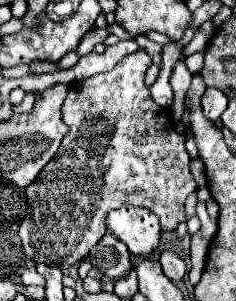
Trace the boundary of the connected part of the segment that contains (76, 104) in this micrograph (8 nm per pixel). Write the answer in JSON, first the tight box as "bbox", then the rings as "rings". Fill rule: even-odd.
{"bbox":[18,48,196,268],"rings":[[[140,48],[138,52],[124,56],[110,72],[96,74],[92,78],[86,78],[86,80],[70,85],[68,96],[66,96],[64,106],[62,106],[62,120],[68,124],[70,130],[64,136],[64,140],[62,140],[62,144],[58,148],[58,154],[42,168],[42,172],[38,174],[38,178],[30,186],[26,186],[26,204],[28,204],[28,210],[26,210],[26,216],[20,222],[20,230],[18,230],[18,236],[22,240],[22,248],[24,248],[26,258],[30,258],[34,262],[48,264],[48,266],[58,266],[58,268],[70,268],[70,266],[74,266],[76,262],[80,262],[82,258],[86,258],[88,252],[92,250],[92,246],[106,234],[106,216],[108,216],[108,212],[110,210],[116,210],[116,208],[120,208],[124,204],[134,204],[134,206],[142,206],[142,208],[152,210],[160,218],[162,230],[176,230],[176,226],[186,220],[186,216],[184,216],[184,200],[188,198],[190,192],[196,190],[196,182],[194,182],[194,178],[190,174],[190,156],[188,156],[186,146],[184,146],[184,136],[178,134],[172,128],[174,124],[172,124],[170,112],[162,112],[162,108],[156,102],[152,102],[150,90],[144,84],[144,74],[146,74],[146,70],[148,70],[150,64],[152,64],[150,56],[146,54],[146,50]]]}

